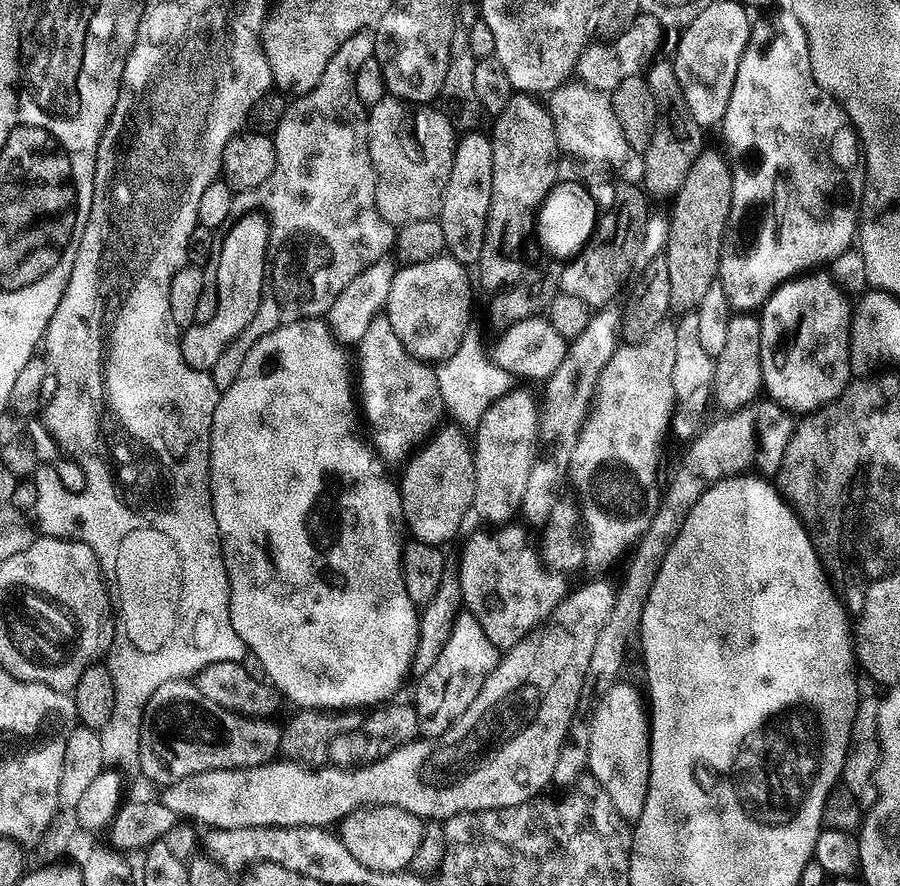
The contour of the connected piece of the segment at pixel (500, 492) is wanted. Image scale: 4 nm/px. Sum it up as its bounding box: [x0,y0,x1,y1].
[472,390,538,526]

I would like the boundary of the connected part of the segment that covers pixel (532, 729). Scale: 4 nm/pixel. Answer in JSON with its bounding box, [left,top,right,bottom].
[158,580,616,828]

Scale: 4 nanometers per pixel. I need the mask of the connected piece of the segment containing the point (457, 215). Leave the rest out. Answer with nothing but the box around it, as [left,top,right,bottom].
[438,131,494,266]

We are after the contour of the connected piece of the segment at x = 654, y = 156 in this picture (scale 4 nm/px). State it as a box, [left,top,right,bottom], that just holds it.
[642,59,706,197]

